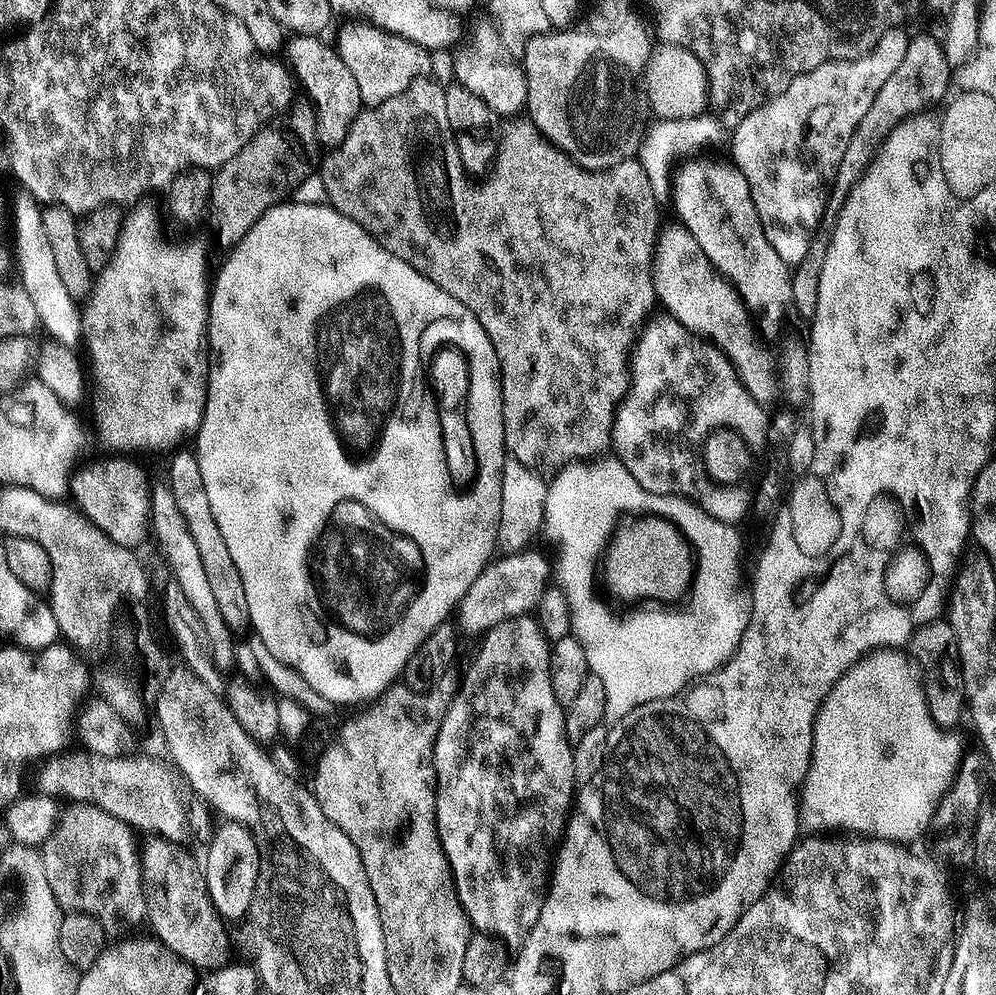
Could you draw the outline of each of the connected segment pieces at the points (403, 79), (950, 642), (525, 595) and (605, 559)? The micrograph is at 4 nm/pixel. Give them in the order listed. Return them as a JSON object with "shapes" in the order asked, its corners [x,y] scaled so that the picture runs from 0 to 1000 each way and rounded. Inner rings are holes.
{"shapes":[[[[360,23],[347,25],[338,34],[337,40],[335,39],[335,47],[341,53],[343,62],[347,62],[347,70],[351,70],[351,74],[355,74],[355,82],[359,82],[362,106],[374,109],[388,103],[388,98],[396,98],[396,94],[404,94],[404,90],[408,90],[408,86],[412,86],[412,82],[423,79],[431,71],[431,53],[411,40],[395,36],[393,32],[383,32],[368,23]]],[[[951,622],[936,623],[933,627],[927,627],[920,632],[914,644],[914,652],[920,658],[924,671],[928,674],[926,686],[928,688],[928,701],[932,707],[934,718],[938,726],[949,734],[959,733],[964,724],[964,715],[970,712],[968,703],[968,686],[964,676],[964,662],[962,661],[962,644],[958,633]]],[[[525,553],[517,557],[507,558],[507,563],[495,562],[486,570],[484,577],[480,577],[480,581],[476,581],[472,593],[468,593],[468,597],[462,602],[456,616],[457,626],[465,638],[466,635],[470,639],[476,638],[477,635],[486,637],[491,631],[504,623],[510,623],[513,619],[528,619],[535,613],[541,612],[542,603],[546,600],[546,592],[551,590],[552,587],[552,563],[551,560],[549,563],[542,555],[532,554]]],[[[643,517],[618,528],[604,560],[604,587],[610,590],[609,598],[615,604],[628,603],[631,609],[635,609],[640,605],[679,603],[694,592],[696,582],[695,549],[674,523]]]]}

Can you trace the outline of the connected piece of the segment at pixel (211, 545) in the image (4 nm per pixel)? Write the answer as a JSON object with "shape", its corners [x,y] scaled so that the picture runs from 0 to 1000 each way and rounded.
{"shape":[[[192,449],[182,454],[172,455],[173,463],[169,466],[169,482],[167,489],[175,496],[175,505],[179,505],[179,513],[183,513],[183,521],[187,521],[187,530],[195,541],[195,549],[199,549],[199,558],[203,561],[203,570],[207,573],[207,582],[211,594],[215,597],[219,614],[222,615],[226,627],[234,636],[240,637],[244,631],[250,630],[247,597],[243,593],[243,580],[235,569],[235,561],[231,561],[231,553],[227,545],[223,545],[223,535],[219,533],[219,525],[211,517],[211,505],[207,502],[207,488],[203,488],[203,472],[199,472],[199,460]]]}

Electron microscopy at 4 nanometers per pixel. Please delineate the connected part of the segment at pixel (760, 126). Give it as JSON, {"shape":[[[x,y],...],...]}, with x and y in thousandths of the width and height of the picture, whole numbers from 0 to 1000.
{"shape":[[[908,28],[890,30],[890,34],[886,34],[886,38],[882,38],[879,46],[867,56],[862,56],[856,60],[834,60],[829,62],[825,66],[821,66],[817,70],[797,78],[797,82],[793,82],[793,86],[789,86],[789,90],[785,90],[785,94],[781,94],[777,99],[763,106],[761,109],[756,109],[753,113],[746,114],[740,120],[743,122],[740,123],[739,130],[733,133],[733,141],[735,137],[736,161],[734,164],[739,172],[747,176],[751,184],[751,190],[755,193],[755,203],[759,208],[759,214],[763,216],[763,222],[767,225],[769,243],[773,243],[773,247],[777,247],[777,251],[781,254],[781,259],[785,259],[785,263],[789,263],[793,267],[799,267],[799,265],[805,264],[806,261],[810,262],[812,260],[811,252],[815,246],[815,240],[819,238],[819,230],[823,228],[823,220],[827,218],[827,208],[831,202],[835,181],[841,171],[841,163],[845,163],[845,155],[849,155],[849,147],[853,147],[853,139],[857,139],[857,131],[861,131],[861,123],[865,123],[865,118],[869,115],[869,111],[873,111],[873,103],[878,103],[878,98],[882,98],[882,90],[886,90],[886,85],[905,65],[914,39],[913,33],[910,33],[911,31]]]}

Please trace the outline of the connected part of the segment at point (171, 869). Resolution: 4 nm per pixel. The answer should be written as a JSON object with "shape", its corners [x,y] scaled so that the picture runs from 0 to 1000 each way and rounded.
{"shape":[[[156,838],[150,839],[149,844],[140,849],[139,859],[141,862],[141,882],[145,885],[146,893],[151,894],[151,901],[157,904],[157,909],[150,908],[147,913],[147,925],[153,928],[152,936],[156,944],[164,947],[165,950],[175,958],[180,965],[186,969],[192,969],[198,975],[216,975],[226,973],[235,961],[235,945],[228,937],[226,926],[221,924],[215,915],[202,869],[185,853],[179,852],[172,844]]]}

